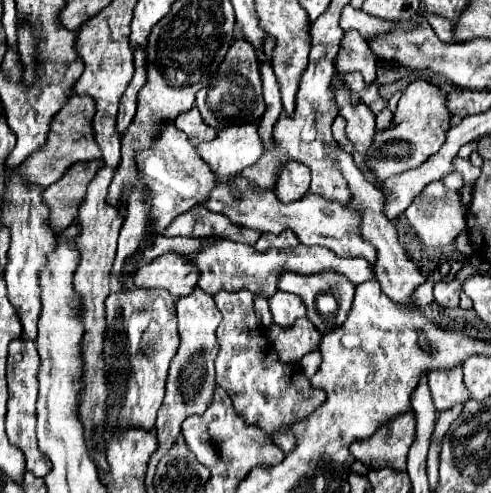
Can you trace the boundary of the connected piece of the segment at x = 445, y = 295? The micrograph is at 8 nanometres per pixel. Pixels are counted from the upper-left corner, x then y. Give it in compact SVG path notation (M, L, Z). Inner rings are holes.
M439 281L435 285L435 301L443 307L459 307L459 295L461 295L461 281Z

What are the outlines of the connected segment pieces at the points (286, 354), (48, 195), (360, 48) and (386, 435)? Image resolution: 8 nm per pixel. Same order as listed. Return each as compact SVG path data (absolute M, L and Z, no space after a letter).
M273 325L267 333L283 363L297 363L303 355L317 349L321 333L313 325L293 325L289 329Z
M85 161L71 167L63 179L49 185L43 191L43 197L51 209L51 225L55 231L67 229L75 217L79 215L79 201L83 201L83 193L95 177L101 161Z
M345 31L339 57L335 59L335 69L339 73L353 73L359 71L367 83L375 81L375 71L377 71L377 57L371 53L371 47L359 31Z
M401 413L390 422L383 423L365 441L355 441L351 453L357 461L367 467L381 469L393 467L397 471L405 469L407 451L415 441L415 417L413 413Z

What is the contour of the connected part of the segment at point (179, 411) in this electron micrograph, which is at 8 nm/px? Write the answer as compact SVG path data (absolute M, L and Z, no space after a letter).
M199 287L187 297L181 297L177 301L177 317L179 317L179 337L181 345L171 361L169 369L169 379L167 379L167 393L165 401L157 413L157 439L159 439L159 449L149 461L149 471L155 471L159 459L171 449L175 439L181 433L181 423L189 415L203 415L205 409L211 405L213 391L215 391L215 357L219 351L219 343L215 337L215 329L219 327L221 321L221 311L217 309L215 301L211 295L203 293Z

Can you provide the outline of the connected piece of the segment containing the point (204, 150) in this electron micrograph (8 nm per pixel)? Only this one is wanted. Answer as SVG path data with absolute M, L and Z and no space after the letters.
M257 123L227 127L219 131L213 141L201 143L197 149L219 179L235 177L239 169L255 165L255 161L265 153L263 141L257 133Z

